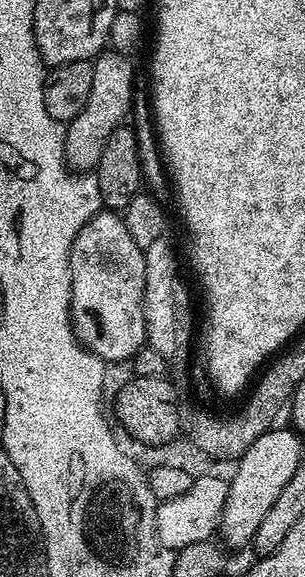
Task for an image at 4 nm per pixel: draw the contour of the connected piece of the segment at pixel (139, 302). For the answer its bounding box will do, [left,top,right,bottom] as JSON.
[69,212,147,362]

